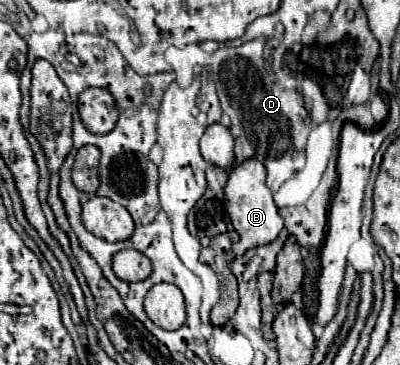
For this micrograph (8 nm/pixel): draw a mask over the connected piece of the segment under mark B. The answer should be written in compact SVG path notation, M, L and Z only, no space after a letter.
M247 159L229 173L229 181L225 185L225 199L227 199L227 213L231 217L231 223L239 233L239 241L237 245L233 245L235 257L243 257L247 249L273 243L283 229L283 219L279 215L271 191L265 185L265 175L267 169L257 159Z

